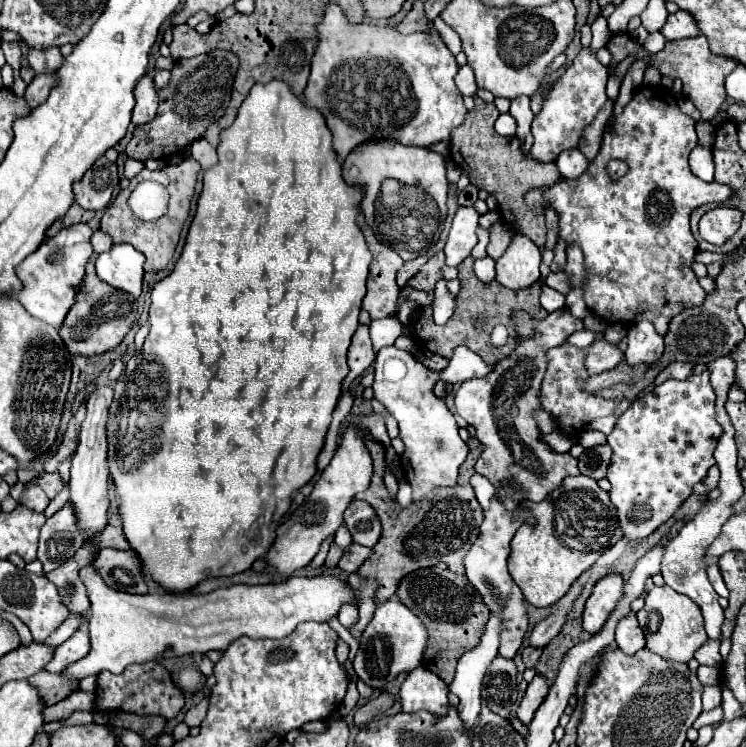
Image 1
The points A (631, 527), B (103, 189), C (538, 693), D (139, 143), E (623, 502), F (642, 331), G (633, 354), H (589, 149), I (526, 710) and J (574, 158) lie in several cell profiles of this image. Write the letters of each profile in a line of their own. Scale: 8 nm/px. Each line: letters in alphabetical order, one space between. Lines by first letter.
A E
B
C I
D
F G
H
J

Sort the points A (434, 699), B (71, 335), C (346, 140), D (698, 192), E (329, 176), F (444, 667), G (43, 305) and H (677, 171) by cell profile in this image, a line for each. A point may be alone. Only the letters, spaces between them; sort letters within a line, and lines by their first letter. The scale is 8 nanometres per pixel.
A
B
C
D H
E
F
G

